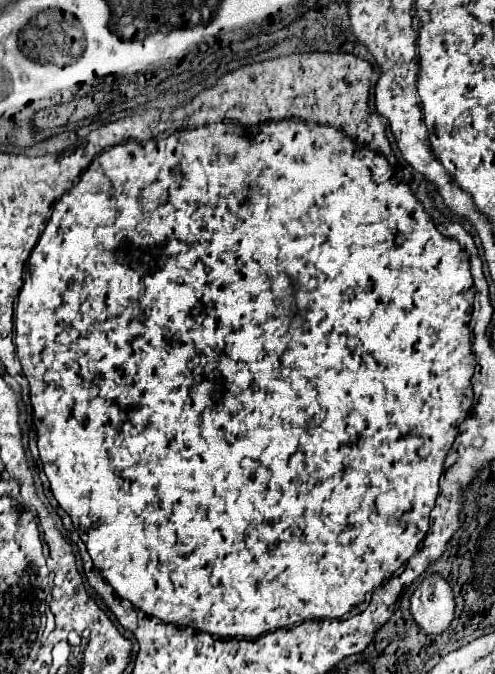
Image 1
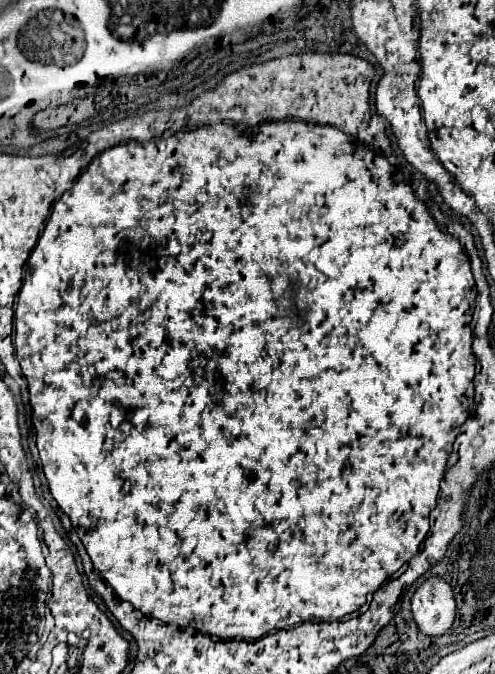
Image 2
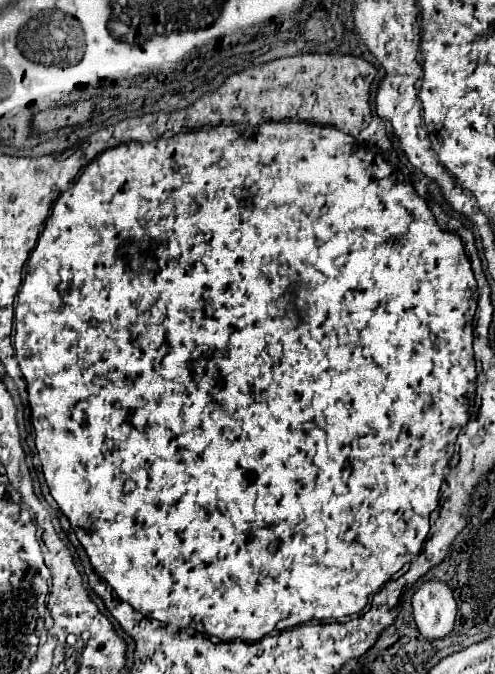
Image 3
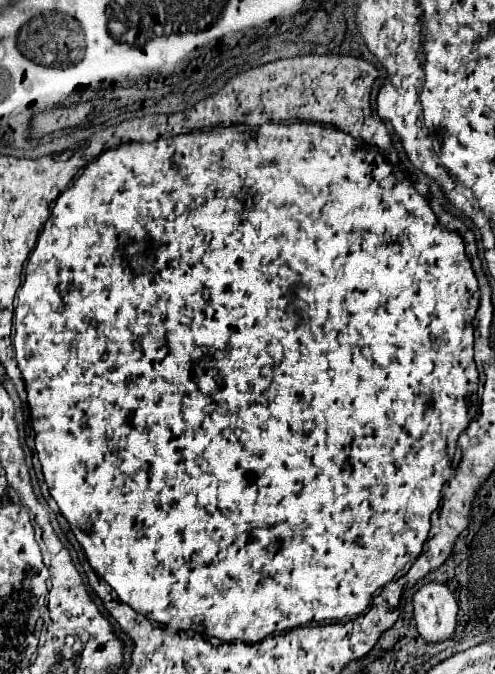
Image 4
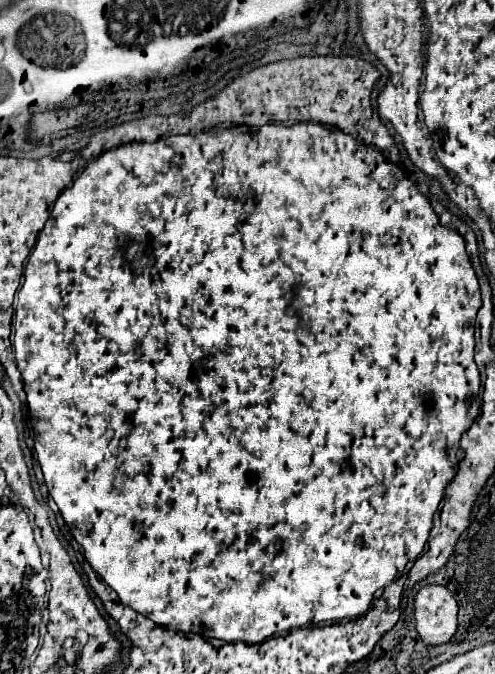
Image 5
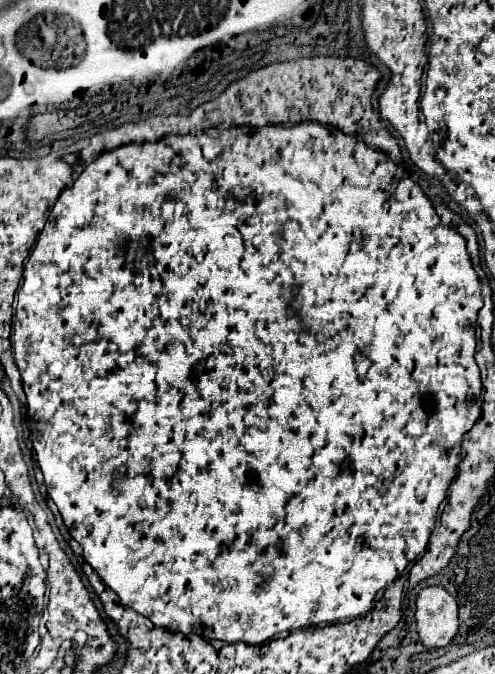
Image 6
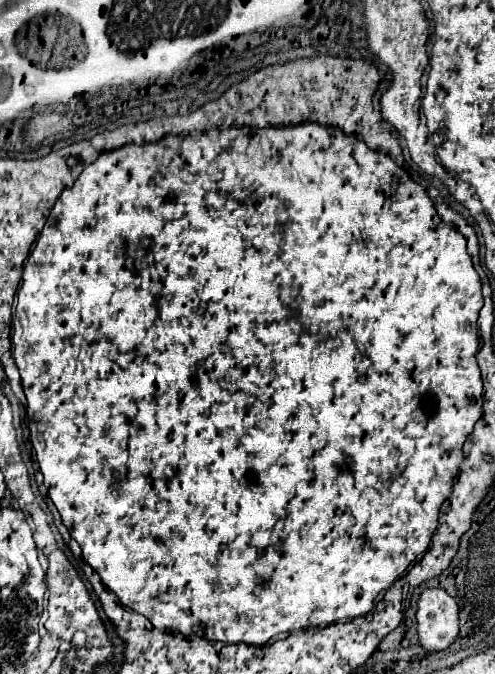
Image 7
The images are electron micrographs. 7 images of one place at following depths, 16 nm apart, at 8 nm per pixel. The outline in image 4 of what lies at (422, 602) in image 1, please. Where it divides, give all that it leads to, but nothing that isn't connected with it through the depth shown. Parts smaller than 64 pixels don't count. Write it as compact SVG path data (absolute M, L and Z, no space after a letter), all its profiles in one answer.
M426 584L414 596L414 620L428 644L448 640L456 630L458 604L444 584Z

